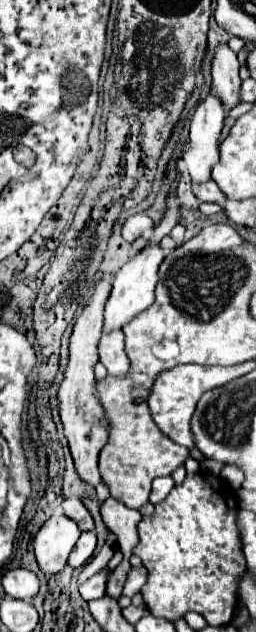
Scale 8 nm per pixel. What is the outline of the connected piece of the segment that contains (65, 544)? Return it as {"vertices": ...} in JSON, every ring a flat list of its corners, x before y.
{"vertices":[[63,513,53,515,41,527,41,531,35,537,35,555,37,555,39,569,47,577,59,573,65,567,69,553,75,547,79,535,81,533,75,521,67,521]]}

